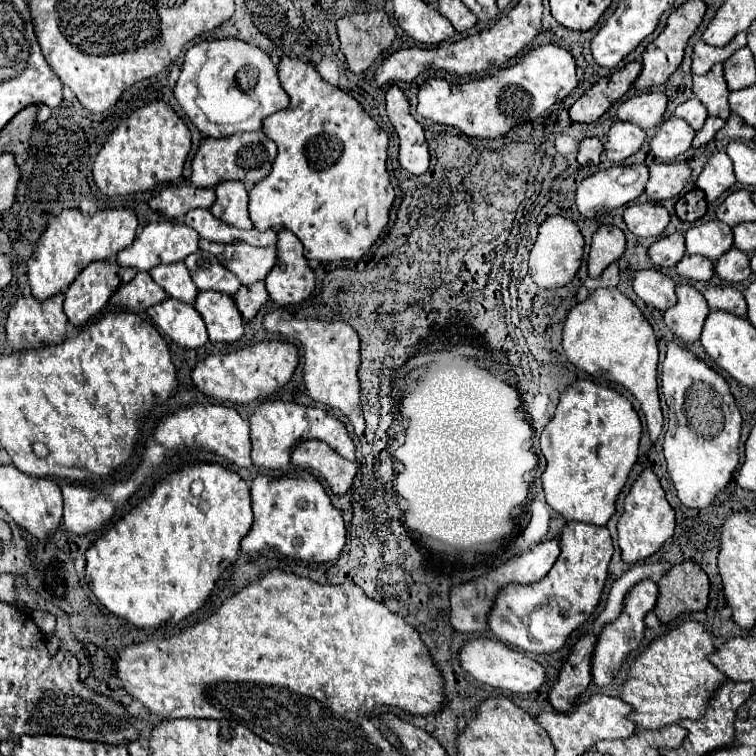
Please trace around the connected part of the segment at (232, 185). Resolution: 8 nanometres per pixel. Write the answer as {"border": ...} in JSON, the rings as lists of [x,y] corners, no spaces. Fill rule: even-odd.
{"border":[[[235,181],[219,183],[215,187],[215,193],[217,193],[217,199],[211,205],[211,213],[217,219],[239,229],[253,227],[247,213],[247,189],[243,183],[235,183]]]}

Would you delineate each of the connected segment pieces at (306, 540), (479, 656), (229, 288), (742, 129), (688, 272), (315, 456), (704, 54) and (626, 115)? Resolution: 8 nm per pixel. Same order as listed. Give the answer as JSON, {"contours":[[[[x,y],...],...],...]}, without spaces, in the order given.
{"contours":[[[[307,471],[285,477],[255,477],[251,483],[251,499],[255,521],[241,541],[245,553],[275,549],[281,555],[327,563],[335,561],[345,545],[345,523],[341,513],[331,505],[323,485]]],[[[475,637],[467,643],[463,643],[459,649],[459,665],[463,667],[463,671],[467,671],[477,681],[491,685],[495,689],[511,691],[511,693],[537,691],[545,681],[545,669],[537,661],[529,659],[527,655],[523,655],[507,645],[503,645],[501,641],[487,639],[487,637]]],[[[201,249],[195,251],[193,255],[189,255],[185,259],[185,265],[191,271],[193,283],[199,289],[213,289],[213,291],[221,291],[221,293],[233,295],[241,287],[239,279],[229,269],[225,269],[217,261],[215,255],[205,253]]],[[[731,113],[725,121],[725,127],[715,135],[715,139],[737,139],[737,141],[751,141],[755,135],[755,127],[747,125],[737,113]]],[[[685,255],[677,267],[677,275],[693,281],[709,281],[713,277],[713,261],[703,255]]],[[[319,439],[297,443],[291,453],[291,463],[299,469],[309,469],[323,475],[335,495],[347,493],[357,471],[357,465],[353,461],[347,461]]],[[[739,33],[735,35],[727,45],[723,47],[711,47],[707,45],[705,41],[697,41],[695,47],[693,47],[693,57],[691,57],[691,71],[695,75],[705,75],[713,63],[723,63],[725,59],[729,59],[737,49],[745,47],[747,41],[745,41],[745,33]]],[[[641,93],[627,101],[623,101],[617,109],[617,117],[621,121],[629,121],[639,125],[641,129],[659,127],[663,121],[663,113],[667,109],[667,97],[663,93]]]]}

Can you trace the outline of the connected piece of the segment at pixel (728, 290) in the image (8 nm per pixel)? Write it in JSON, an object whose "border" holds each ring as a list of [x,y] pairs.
{"border":[[[709,285],[703,289],[703,297],[709,303],[711,311],[723,309],[723,311],[729,311],[739,317],[743,317],[747,313],[747,303],[745,303],[743,293],[731,285]]]}

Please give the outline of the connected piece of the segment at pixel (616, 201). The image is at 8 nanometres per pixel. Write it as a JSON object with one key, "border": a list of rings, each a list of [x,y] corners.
{"border":[[[613,165],[609,169],[603,169],[587,179],[581,181],[577,187],[577,209],[585,217],[597,217],[603,211],[611,211],[617,207],[623,207],[631,201],[635,201],[643,191],[645,183],[649,179],[649,169],[645,165]]]}

